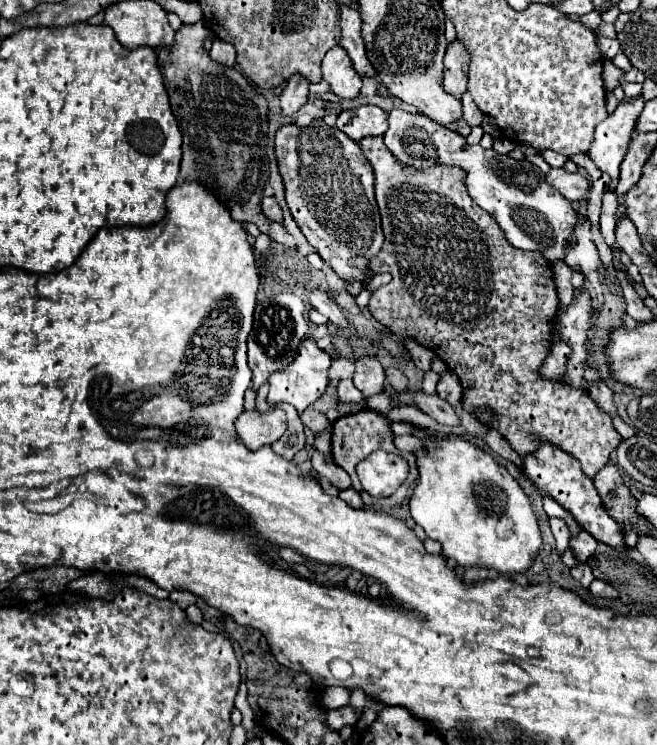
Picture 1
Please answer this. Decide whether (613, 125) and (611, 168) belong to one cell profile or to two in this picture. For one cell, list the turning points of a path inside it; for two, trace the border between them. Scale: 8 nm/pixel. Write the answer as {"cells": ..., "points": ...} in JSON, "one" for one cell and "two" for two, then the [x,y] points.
{"cells":"one","points":[[611,135]]}

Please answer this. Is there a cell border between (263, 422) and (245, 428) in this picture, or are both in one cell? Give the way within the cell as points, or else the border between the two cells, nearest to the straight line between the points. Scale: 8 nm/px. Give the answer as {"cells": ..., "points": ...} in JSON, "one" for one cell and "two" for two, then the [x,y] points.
{"cells":"one","points":[[254,426]]}

